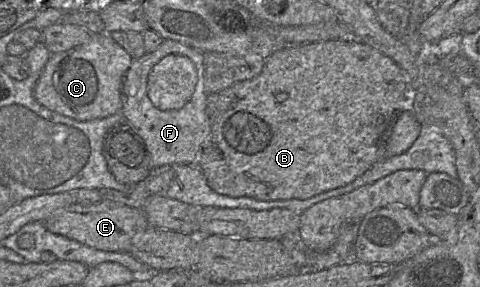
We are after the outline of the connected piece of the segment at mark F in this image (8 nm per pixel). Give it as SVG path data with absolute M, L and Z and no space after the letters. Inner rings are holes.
M167 39L156 51L146 53L132 61L121 81L121 113L143 139L150 154L153 169L171 168L172 165L197 165L199 152L210 132L210 122L206 114L207 96L204 85L203 53L194 48ZM168 55L189 58L197 72L197 83L191 99L181 109L161 111L152 104L147 95L147 81L152 68Z

